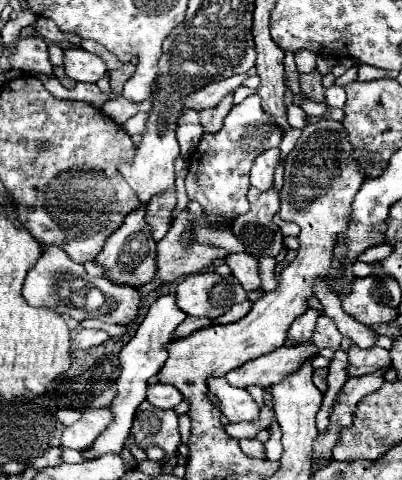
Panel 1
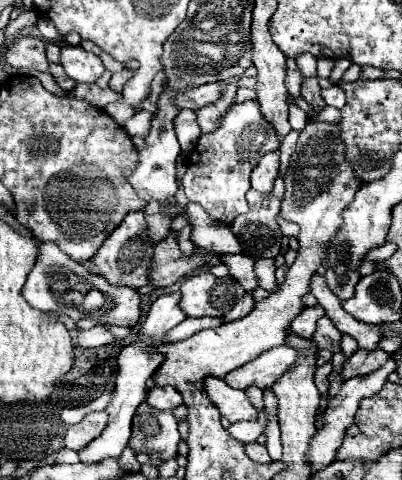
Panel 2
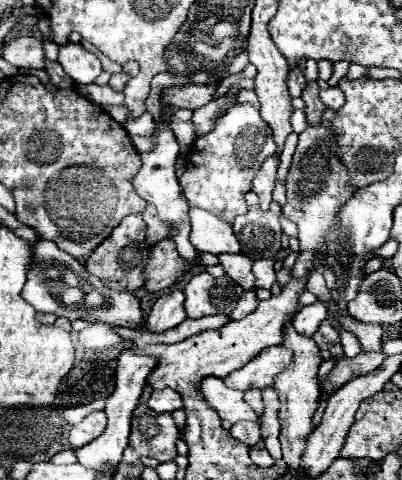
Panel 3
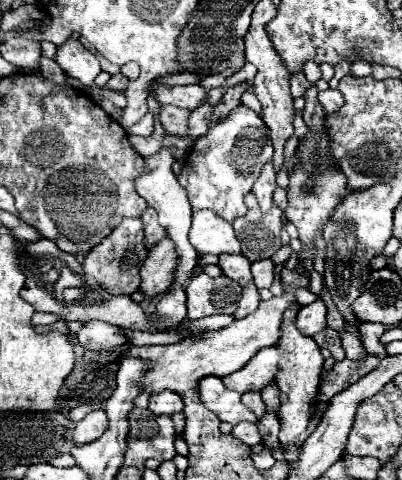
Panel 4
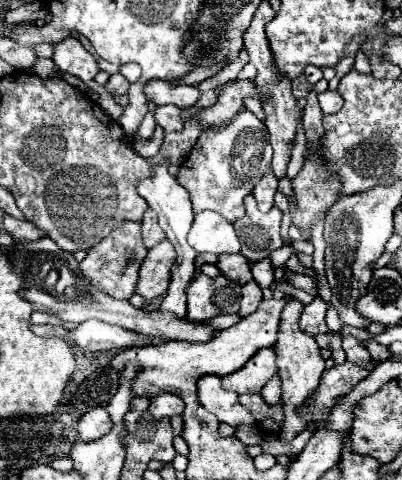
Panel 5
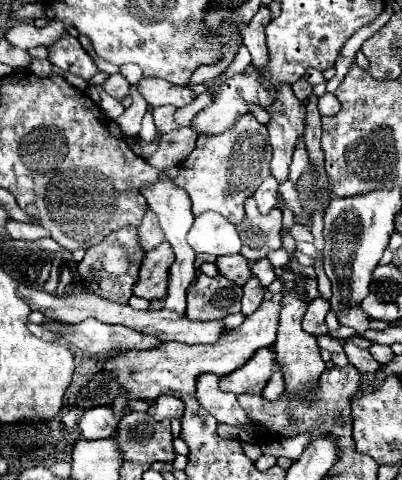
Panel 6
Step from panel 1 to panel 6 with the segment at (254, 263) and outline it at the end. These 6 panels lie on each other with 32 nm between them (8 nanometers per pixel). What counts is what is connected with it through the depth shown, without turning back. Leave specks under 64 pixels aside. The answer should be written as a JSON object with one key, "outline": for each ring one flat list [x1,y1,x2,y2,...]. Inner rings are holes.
{"outline":[[232,254,232,256,220,256,220,258,216,258,216,268,218,268,218,272,222,274,222,276,226,276,228,280,232,280,234,284,238,284,238,286,244,286,246,282,248,282,248,278,250,278,250,266,248,266,248,262,246,262,246,258,244,256,240,256,240,254]]}

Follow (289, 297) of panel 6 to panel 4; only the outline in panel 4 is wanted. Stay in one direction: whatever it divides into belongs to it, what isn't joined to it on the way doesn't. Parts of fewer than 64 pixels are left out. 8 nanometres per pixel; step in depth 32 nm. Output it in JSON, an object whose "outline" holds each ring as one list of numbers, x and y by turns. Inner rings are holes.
{"outline":[[296,302,296,304,292,304,292,308,288,308,284,312,284,320,280,326,280,344,276,346,276,348,280,348,280,352,284,352,284,360,280,360,280,372,276,374,276,382,280,388,280,426,282,426,278,438,280,438,282,446,286,448,284,456,286,456,288,464,294,464,298,460,300,448,294,446,294,440,308,428,314,398,318,392,320,374,324,370,324,358,322,358,320,348,314,342,314,338,304,336,296,328,296,316,298,316,300,308,302,306]]}

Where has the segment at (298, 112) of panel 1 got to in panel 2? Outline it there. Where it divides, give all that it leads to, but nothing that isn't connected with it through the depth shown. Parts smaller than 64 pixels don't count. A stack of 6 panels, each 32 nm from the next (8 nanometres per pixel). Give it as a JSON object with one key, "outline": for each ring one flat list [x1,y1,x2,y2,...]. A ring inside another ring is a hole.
{"outline":[[289,95,289,122,292,124,292,130,298,130,298,132,300,132,300,130,306,126,308,116,306,116,306,112,302,112,298,106,294,106,292,99,293,98]]}

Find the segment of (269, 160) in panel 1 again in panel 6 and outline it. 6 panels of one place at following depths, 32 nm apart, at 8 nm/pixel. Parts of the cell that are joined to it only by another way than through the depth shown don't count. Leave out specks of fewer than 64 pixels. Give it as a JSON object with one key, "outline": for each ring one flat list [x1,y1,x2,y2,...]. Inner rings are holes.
{"outline":[[270,176,262,182,262,186,256,190,254,200,258,202,258,210,262,214,268,214,278,204,278,182]]}

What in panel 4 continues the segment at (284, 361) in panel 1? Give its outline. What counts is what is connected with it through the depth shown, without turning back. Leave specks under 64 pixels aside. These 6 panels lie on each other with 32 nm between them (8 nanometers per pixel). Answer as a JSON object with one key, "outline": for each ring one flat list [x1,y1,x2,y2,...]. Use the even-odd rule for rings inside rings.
{"outline":[[276,346,262,348,244,368,228,374,226,378,222,378,222,382,228,390,236,390,240,394,250,390,262,390,276,376,278,358,280,358,280,352]]}

